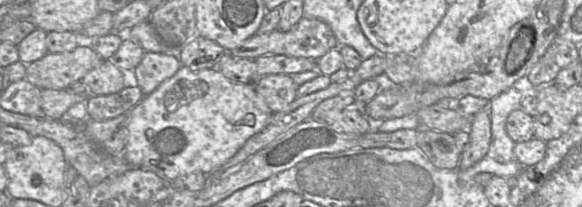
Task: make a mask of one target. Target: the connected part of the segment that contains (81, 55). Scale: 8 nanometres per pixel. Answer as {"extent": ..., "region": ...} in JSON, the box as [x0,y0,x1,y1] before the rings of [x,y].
{"extent":[26,37,102,89],"region":[[[92,37],[69,52],[47,53],[26,66],[26,80],[40,89],[67,89],[101,65],[102,57],[92,49]]]}

